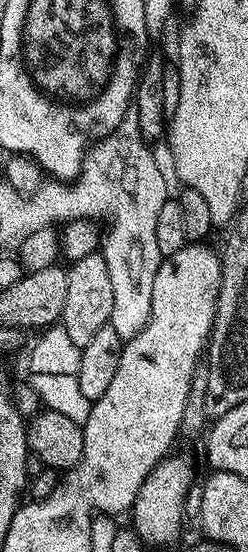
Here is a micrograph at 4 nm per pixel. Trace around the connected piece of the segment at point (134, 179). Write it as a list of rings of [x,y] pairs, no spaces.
[[[118,128],[109,131],[83,153],[82,169],[71,181],[75,182],[58,190],[58,210],[71,219],[96,220],[100,214],[110,213],[116,216],[117,223],[111,234],[105,235],[102,250],[112,276],[112,316],[108,324],[129,340],[150,323],[154,288],[159,285],[157,272],[164,262],[160,248],[156,248],[156,219],[168,198],[158,191],[162,174],[157,160],[150,158],[148,151],[122,142],[122,132]]]

